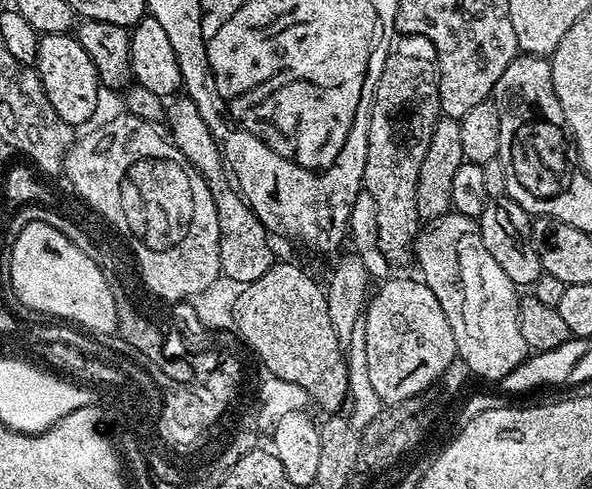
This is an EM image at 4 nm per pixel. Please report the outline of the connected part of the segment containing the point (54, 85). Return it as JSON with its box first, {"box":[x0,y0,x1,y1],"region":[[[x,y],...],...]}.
{"box":[34,33,102,128],"region":[[[71,33],[43,35],[34,69],[40,76],[40,83],[54,112],[58,112],[58,116],[66,120],[66,124],[80,128],[83,122],[88,122],[95,116],[102,93],[100,77],[94,68],[94,60],[75,36]]]}

